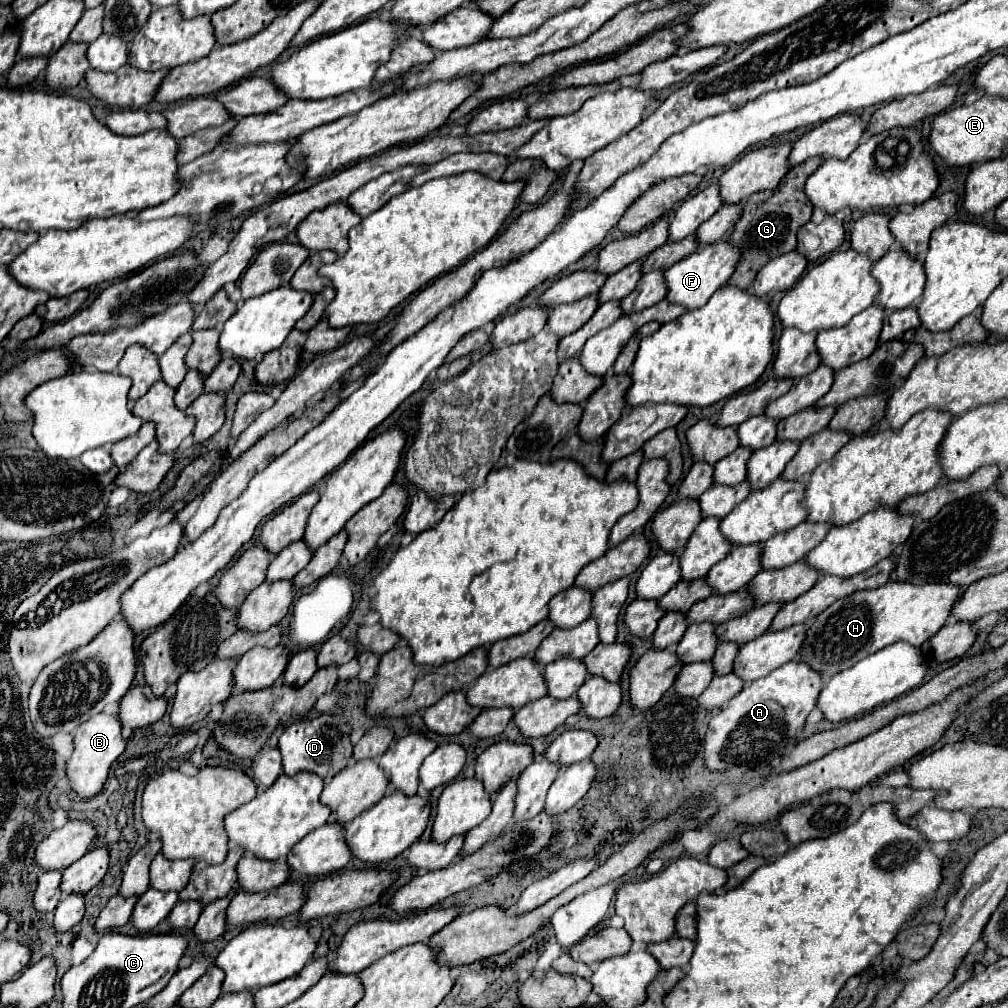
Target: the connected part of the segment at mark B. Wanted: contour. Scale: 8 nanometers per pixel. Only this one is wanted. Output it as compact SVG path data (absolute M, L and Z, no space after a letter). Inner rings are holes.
M99 713L89 721L81 723L75 733L75 753L67 763L67 775L73 791L77 791L83 799L91 799L93 795L97 795L107 781L111 763L125 751L125 745L127 741L121 735L121 723L117 713Z

